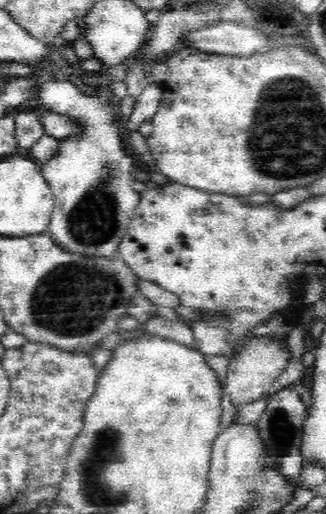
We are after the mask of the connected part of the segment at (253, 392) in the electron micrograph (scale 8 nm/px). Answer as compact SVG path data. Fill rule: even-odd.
M266 336L251 338L251 344L245 346L242 354L231 361L227 368L224 391L233 406L237 409L251 402L263 400L269 394L277 375L286 367L289 358L291 354L287 347L286 337L283 339Z

